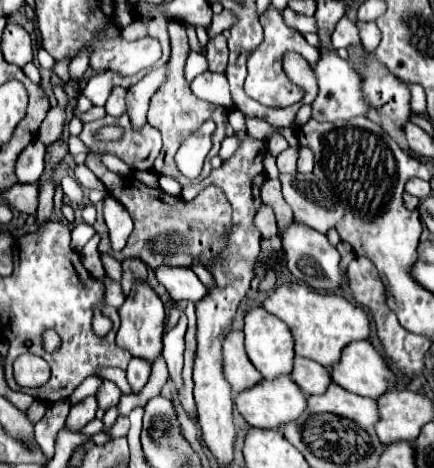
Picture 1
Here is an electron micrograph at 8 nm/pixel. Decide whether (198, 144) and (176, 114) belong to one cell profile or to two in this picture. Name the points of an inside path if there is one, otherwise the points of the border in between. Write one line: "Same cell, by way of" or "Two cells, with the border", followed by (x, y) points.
Two cells, with the border (174, 158), (177, 149), (182, 146), (185, 139), (190, 138), (197, 129), (201, 128), (205, 121), (212, 119), (216, 127)

